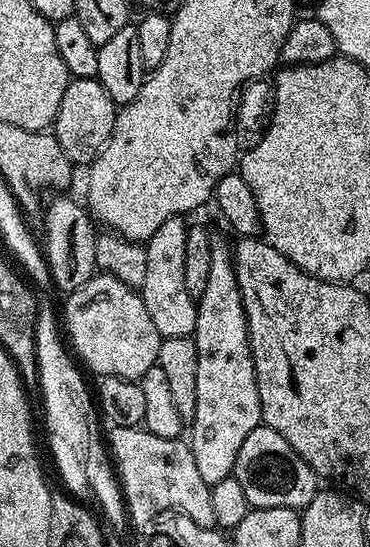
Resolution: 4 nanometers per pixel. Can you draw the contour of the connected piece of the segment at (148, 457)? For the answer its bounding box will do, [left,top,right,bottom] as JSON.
[107,427,217,528]

